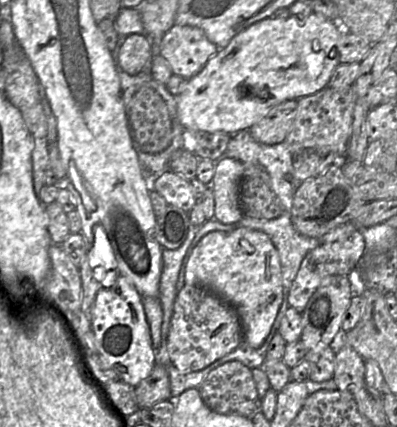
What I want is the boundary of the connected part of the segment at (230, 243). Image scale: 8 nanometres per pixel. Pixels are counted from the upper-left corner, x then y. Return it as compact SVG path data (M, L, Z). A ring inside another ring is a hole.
M248 228L205 235L187 262L185 284L202 286L231 306L241 322L243 343L251 348L264 343L283 299L278 251L267 234Z

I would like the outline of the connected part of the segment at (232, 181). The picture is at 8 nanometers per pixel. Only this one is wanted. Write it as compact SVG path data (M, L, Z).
M227 157L215 162L212 179L215 198L213 219L223 224L233 224L244 217L239 202L239 188L245 166L242 162Z

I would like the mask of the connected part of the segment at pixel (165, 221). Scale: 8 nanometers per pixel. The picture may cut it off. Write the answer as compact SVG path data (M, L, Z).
M168 204L163 215L157 218L156 240L163 249L177 249L184 243L190 225L189 212Z

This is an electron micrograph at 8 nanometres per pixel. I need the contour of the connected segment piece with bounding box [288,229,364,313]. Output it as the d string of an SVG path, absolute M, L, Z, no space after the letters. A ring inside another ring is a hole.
M358 229L343 241L324 243L312 249L302 260L292 283L288 295L289 306L302 313L311 296L325 279L341 275L348 276L356 268L363 253L364 238Z

